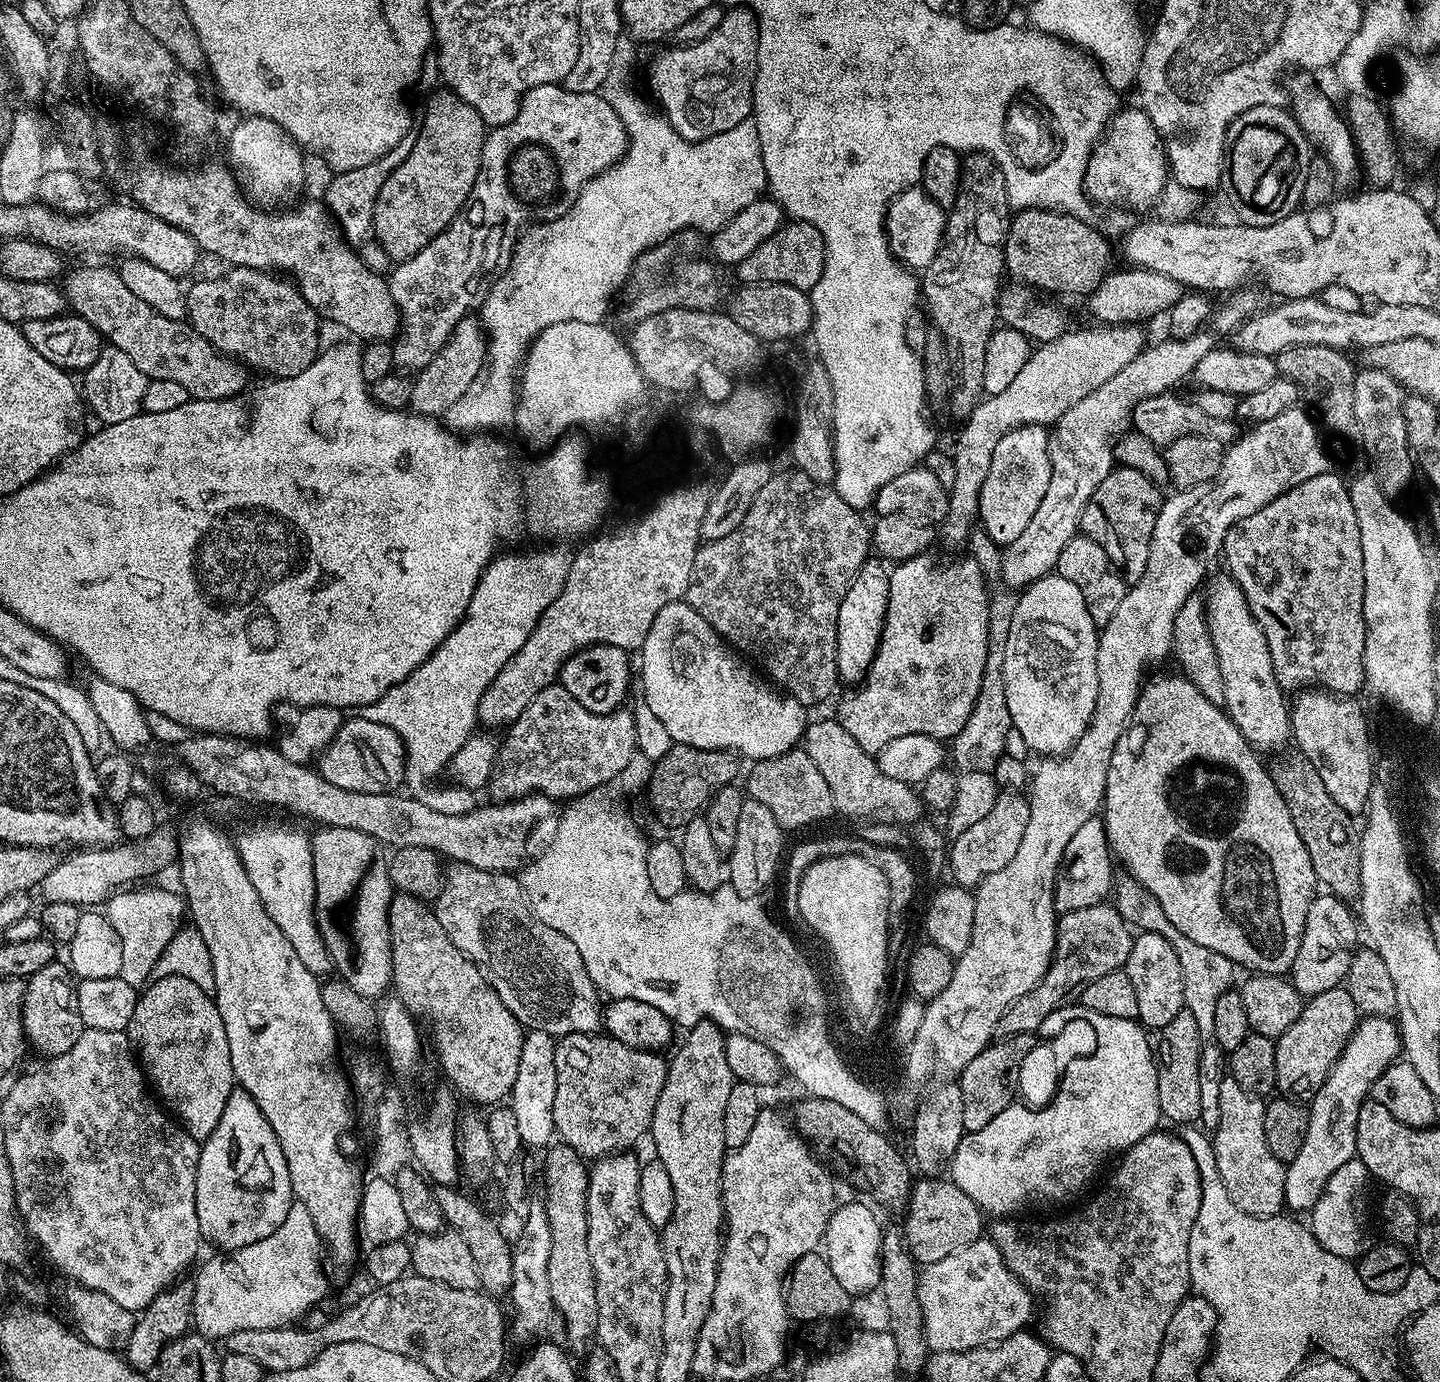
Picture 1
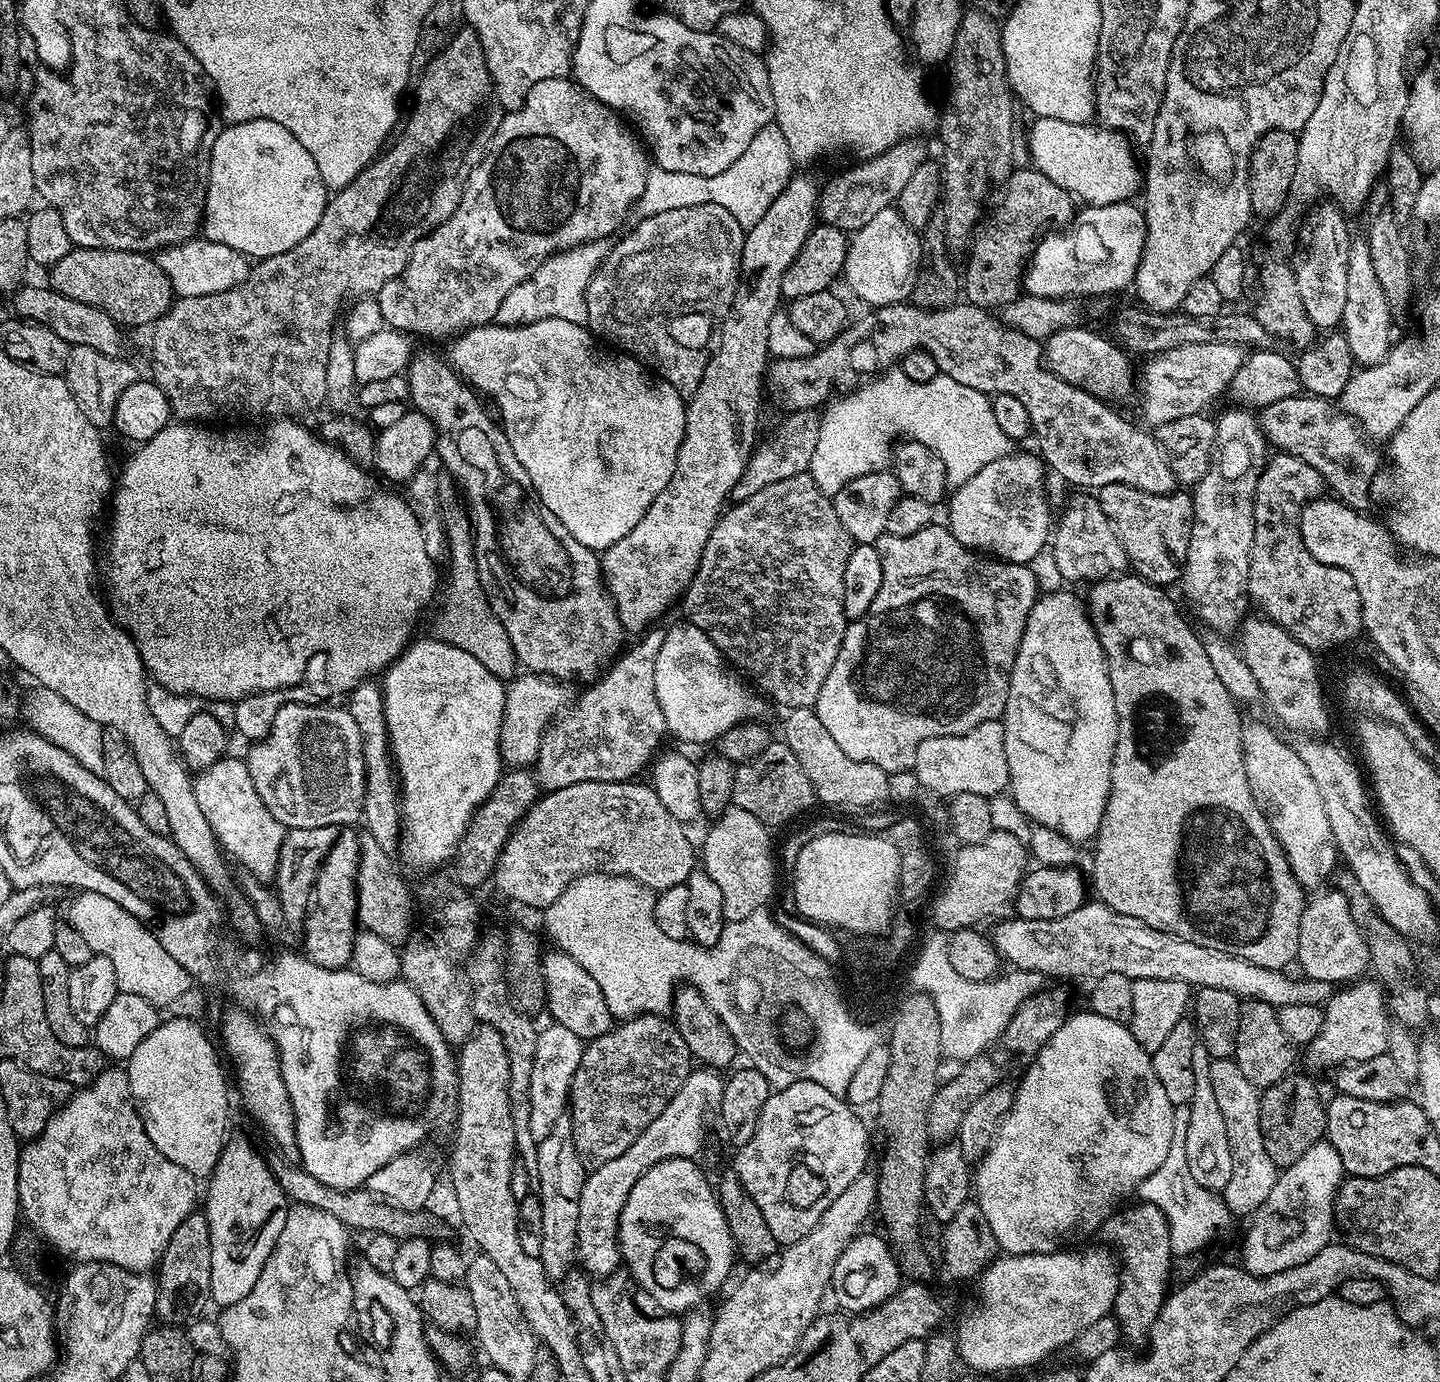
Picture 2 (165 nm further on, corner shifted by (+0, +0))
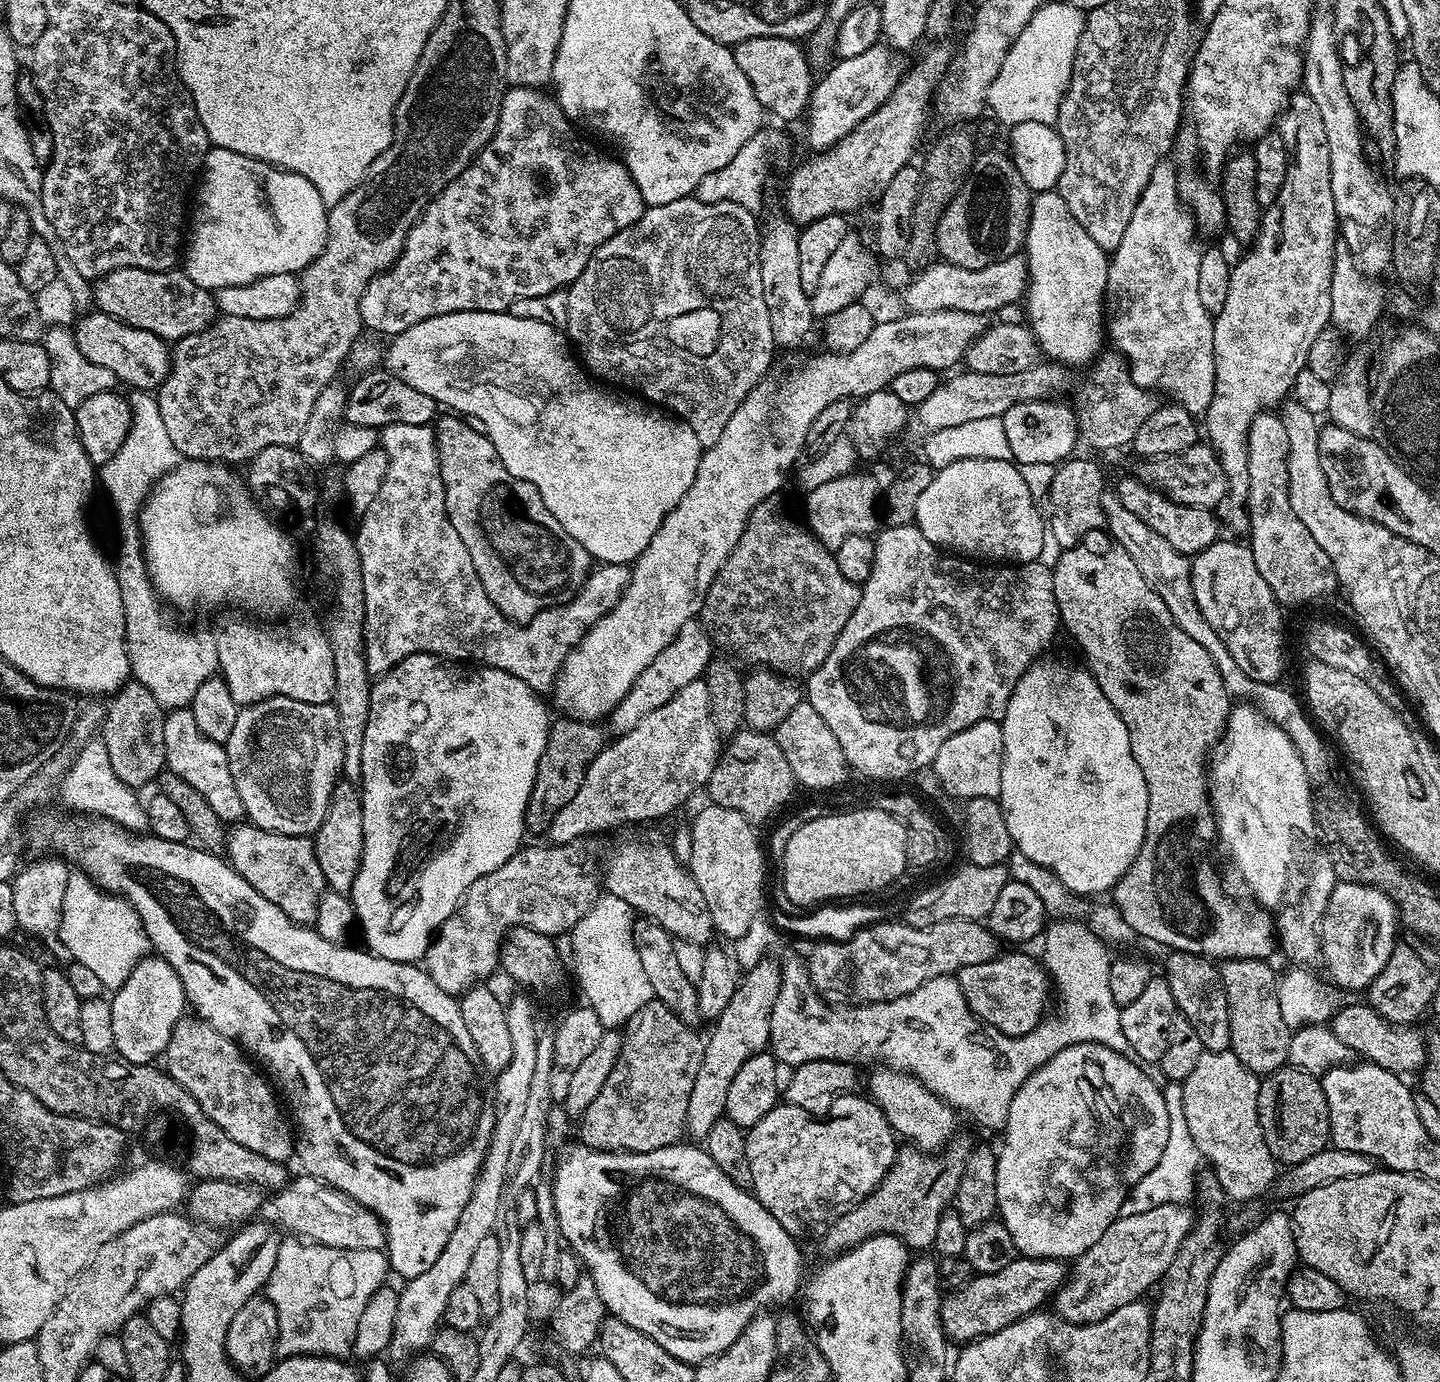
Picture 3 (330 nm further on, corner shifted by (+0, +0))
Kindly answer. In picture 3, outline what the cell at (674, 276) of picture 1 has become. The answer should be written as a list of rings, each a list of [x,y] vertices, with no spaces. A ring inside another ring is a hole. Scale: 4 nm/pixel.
[[[695,195],[683,196],[674,202],[666,202],[662,206],[645,207],[638,222],[631,224],[626,230],[614,234],[586,262],[586,270],[578,274],[573,284],[566,289],[566,335],[571,347],[578,353],[585,369],[597,381],[612,384],[625,384],[625,389],[639,394],[651,405],[659,406],[669,413],[675,414],[687,423],[698,436],[701,449],[714,446],[718,438],[722,438],[722,430],[726,430],[726,422],[730,422],[730,414],[738,410],[738,406],[758,386],[758,382],[769,375],[772,359],[778,353],[774,342],[774,330],[770,330],[770,314],[766,310],[766,298],[762,290],[762,270],[760,269],[761,225],[756,224],[757,213],[732,201],[702,202]]]

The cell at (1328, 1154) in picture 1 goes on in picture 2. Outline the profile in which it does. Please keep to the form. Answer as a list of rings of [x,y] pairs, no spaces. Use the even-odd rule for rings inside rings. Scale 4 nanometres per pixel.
[[[1327,1139],[1310,1146],[1298,1162],[1283,1169],[1276,1177],[1274,1190],[1270,1190],[1270,1198],[1251,1217],[1252,1225],[1244,1236],[1242,1267],[1255,1276],[1269,1276],[1314,1258],[1333,1239],[1336,1192],[1345,1179],[1342,1158]]]

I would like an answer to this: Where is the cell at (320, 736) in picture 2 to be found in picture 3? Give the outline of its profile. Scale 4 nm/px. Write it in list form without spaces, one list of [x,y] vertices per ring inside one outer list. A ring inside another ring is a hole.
[[[271,696],[257,704],[250,704],[240,708],[238,722],[234,722],[234,730],[230,733],[230,738],[225,740],[224,749],[226,758],[230,762],[230,775],[234,778],[234,786],[238,789],[238,798],[242,798],[244,815],[257,828],[267,832],[277,832],[278,834],[290,834],[291,836],[311,837],[322,826],[326,818],[326,810],[332,801],[332,792],[341,779],[343,766],[343,740],[339,728],[339,716],[336,713],[334,703],[315,704],[314,702],[302,702],[298,698],[286,698],[285,696]]]

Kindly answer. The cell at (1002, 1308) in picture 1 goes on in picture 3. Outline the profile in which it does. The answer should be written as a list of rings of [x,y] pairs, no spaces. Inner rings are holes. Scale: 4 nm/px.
[[[1163,1204],[1154,1206],[1154,1210],[1146,1210],[1146,1214],[1120,1215],[1112,1223],[1110,1230],[1106,1230],[1106,1234],[1102,1234],[1102,1238],[1098,1238],[1098,1242],[1090,1246],[1090,1250],[1076,1257],[1074,1261],[1076,1273],[1073,1276],[1071,1273],[1070,1279],[1064,1287],[1056,1291],[1054,1297],[1055,1311],[1058,1315],[1063,1320],[1075,1324],[1098,1322],[1106,1318],[1106,1314],[1114,1314],[1118,1306],[1126,1306],[1130,1302],[1141,1299],[1145,1295],[1143,1292],[1150,1291],[1152,1287],[1155,1289],[1167,1276],[1168,1269],[1172,1267],[1180,1252],[1182,1242],[1190,1234],[1194,1223],[1194,1212],[1190,1209],[1191,1207],[1182,1204]]]

